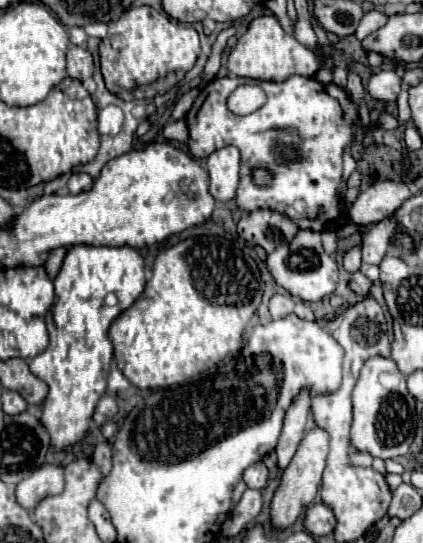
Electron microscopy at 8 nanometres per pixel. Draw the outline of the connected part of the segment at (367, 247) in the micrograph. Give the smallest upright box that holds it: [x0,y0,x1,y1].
[359,218,397,264]

